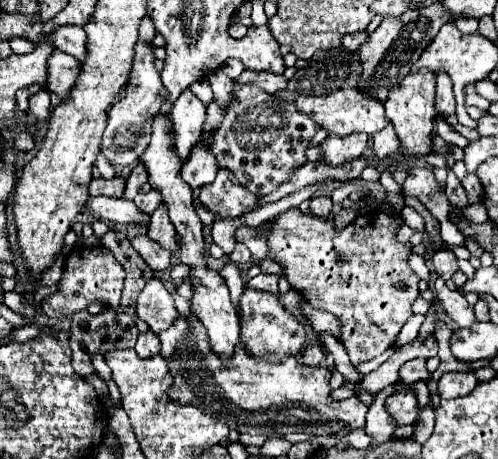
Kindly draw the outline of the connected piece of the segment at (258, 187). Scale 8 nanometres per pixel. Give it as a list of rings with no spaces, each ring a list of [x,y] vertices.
[[[233,85],[233,101],[225,109],[225,117],[217,129],[211,129],[207,145],[217,157],[219,169],[235,173],[237,181],[251,193],[263,197],[289,181],[289,173],[297,165],[305,165],[305,149],[315,137],[319,125],[313,117],[297,113],[295,103],[281,101],[255,85]]]

